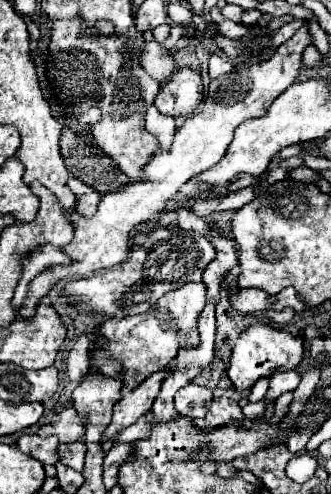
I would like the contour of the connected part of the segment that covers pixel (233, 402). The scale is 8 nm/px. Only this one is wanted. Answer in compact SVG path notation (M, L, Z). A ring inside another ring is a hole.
M232 386L224 388L222 396L212 398L208 414L202 420L194 420L194 424L200 430L208 430L208 428L222 426L222 424L226 424L230 420L240 420L242 418L242 410L238 406L238 400L240 400L240 394L236 394Z

